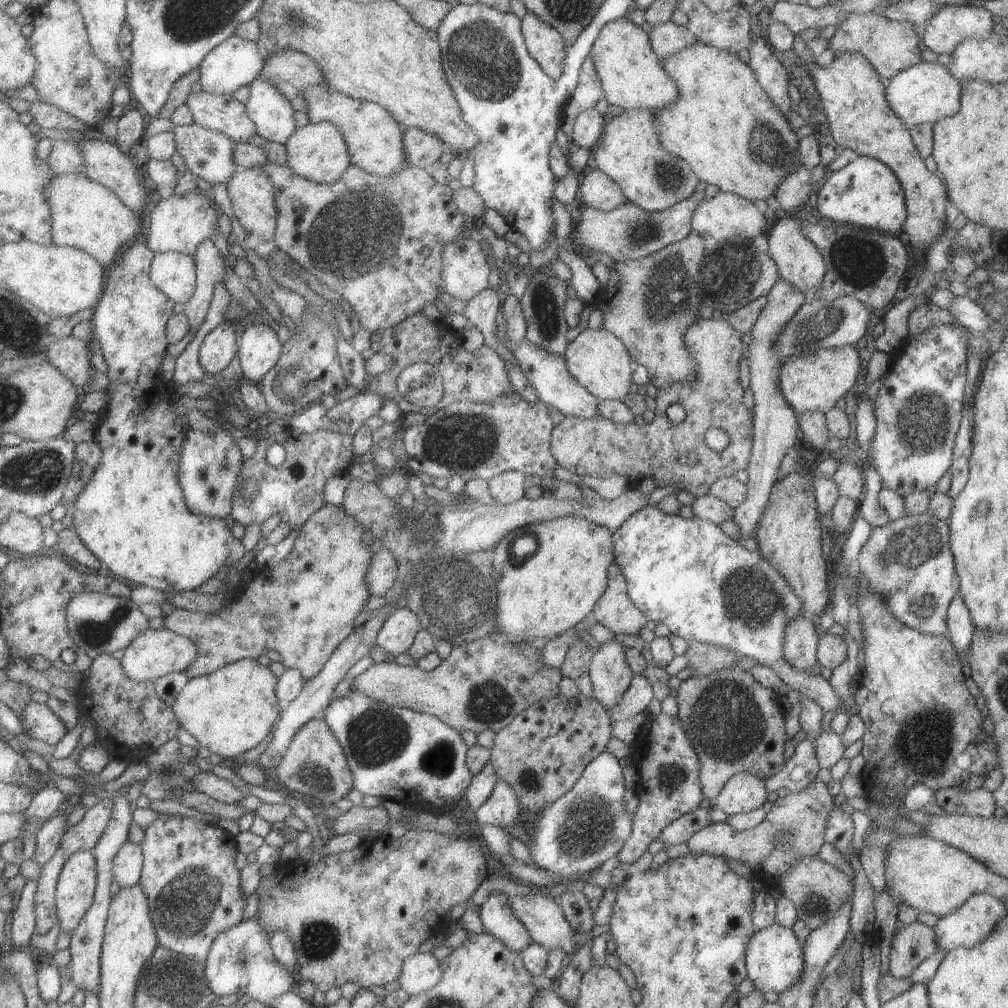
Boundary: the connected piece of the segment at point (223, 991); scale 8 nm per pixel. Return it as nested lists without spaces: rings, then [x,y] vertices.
[[[255,916],[217,934],[205,962],[210,992],[218,998],[230,994],[241,997],[244,994],[256,1002],[270,1004],[274,998],[290,991],[298,976],[280,966],[280,962],[274,958],[270,939]]]

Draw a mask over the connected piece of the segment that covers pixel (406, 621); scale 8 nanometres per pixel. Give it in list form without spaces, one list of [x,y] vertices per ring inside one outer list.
[[[407,606],[396,609],[378,632],[377,645],[388,655],[398,656],[409,650],[421,628],[420,619]]]

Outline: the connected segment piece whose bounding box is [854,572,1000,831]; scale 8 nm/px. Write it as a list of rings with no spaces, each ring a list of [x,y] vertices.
[[[856,573],[859,579],[855,603],[860,613],[859,622],[865,641],[865,666],[861,671],[861,682],[854,696],[858,705],[857,714],[865,724],[861,753],[866,763],[870,764],[866,768],[872,770],[872,776],[876,776],[872,778],[872,782],[876,786],[886,786],[886,798],[881,802],[866,796],[869,803],[867,816],[872,819],[869,830],[882,827],[894,831],[898,821],[905,818],[896,808],[896,800],[900,800],[899,791],[906,787],[911,789],[915,784],[924,784],[933,791],[950,786],[974,790],[983,787],[986,776],[1000,767],[1000,758],[995,736],[984,732],[984,716],[966,686],[959,654],[951,639],[920,634],[913,628],[904,626],[899,618],[894,618],[886,602],[872,592],[868,582],[864,582],[864,576]]]

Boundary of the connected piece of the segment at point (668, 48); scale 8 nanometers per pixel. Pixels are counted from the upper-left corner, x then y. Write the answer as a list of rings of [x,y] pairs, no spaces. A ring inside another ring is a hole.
[[[672,20],[652,26],[652,32],[648,35],[652,50],[662,59],[670,54],[676,54],[688,46],[694,46],[698,40],[684,26],[677,25]]]

